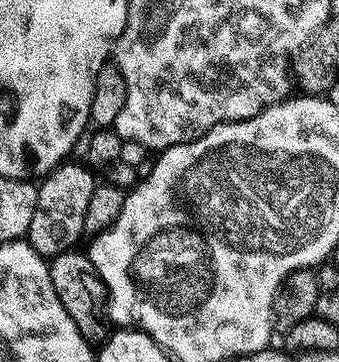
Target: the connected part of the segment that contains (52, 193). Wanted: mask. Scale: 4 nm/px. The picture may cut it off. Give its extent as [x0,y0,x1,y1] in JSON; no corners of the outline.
[27,164,95,259]

